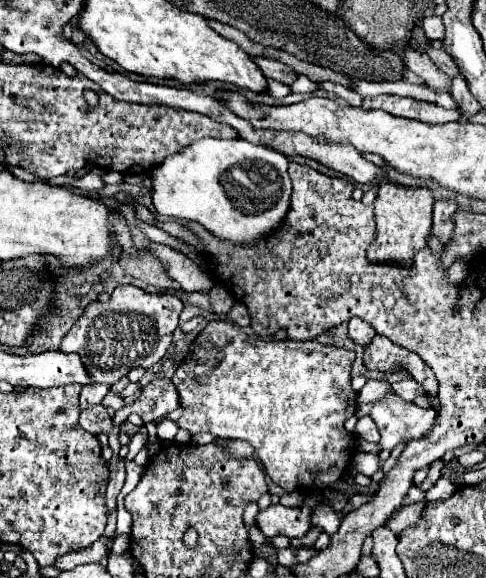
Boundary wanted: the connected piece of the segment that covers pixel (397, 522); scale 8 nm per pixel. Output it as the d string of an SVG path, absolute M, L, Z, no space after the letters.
M422 500L422 502L414 502L414 504L408 504L408 506L400 508L398 513L394 514L394 516L390 518L388 528L390 528L394 534L400 534L400 532L404 532L406 528L416 526L416 524L420 522L420 518L422 518L424 508L426 508L426 502L424 502L424 500Z

